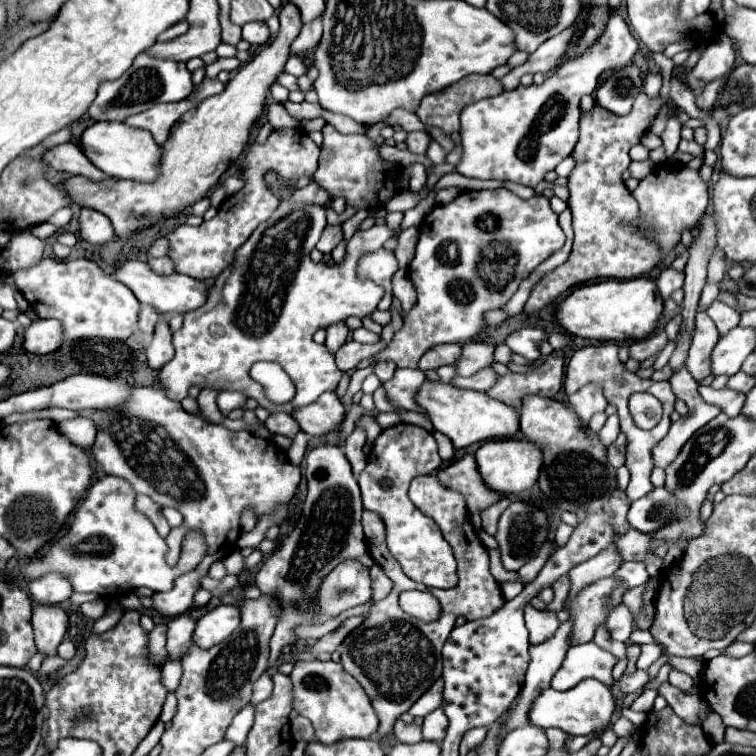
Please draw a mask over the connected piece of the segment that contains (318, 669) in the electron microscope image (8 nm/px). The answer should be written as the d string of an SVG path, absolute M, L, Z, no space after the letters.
M297 661L295 663L295 669L291 673L291 679L293 679L293 709L299 711L299 715L307 717L311 723L313 723L313 729L315 729L315 737L321 741L321 743L335 743L337 739L343 739L343 737L371 737L375 731L377 731L377 713L375 709L371 707L371 701L367 697L367 693L363 691L363 687L355 681L355 677L351 677L341 663L335 663L335 661Z

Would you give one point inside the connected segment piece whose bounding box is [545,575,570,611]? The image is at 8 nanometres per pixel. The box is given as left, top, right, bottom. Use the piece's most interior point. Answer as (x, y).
(561, 587)

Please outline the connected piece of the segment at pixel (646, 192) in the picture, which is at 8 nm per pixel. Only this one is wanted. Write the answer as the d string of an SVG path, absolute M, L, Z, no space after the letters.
M671 165L655 167L651 175L639 181L637 189L633 191L633 197L637 199L639 209L641 209L639 227L643 231L653 229L653 237L665 253L681 241L683 229L693 229L699 223L709 203L707 183L701 179L697 169L671 167Z

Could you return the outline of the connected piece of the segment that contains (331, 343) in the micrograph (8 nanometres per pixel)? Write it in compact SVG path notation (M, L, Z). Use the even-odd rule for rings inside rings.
M335 323L327 327L327 339L325 339L325 347L329 347L329 353L337 353L337 349L347 341L349 337L349 329L345 327L345 323Z

